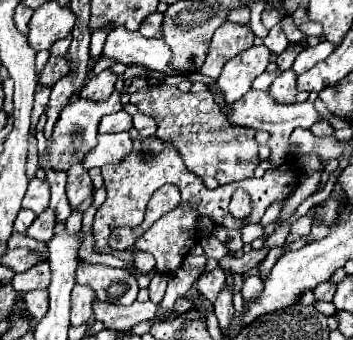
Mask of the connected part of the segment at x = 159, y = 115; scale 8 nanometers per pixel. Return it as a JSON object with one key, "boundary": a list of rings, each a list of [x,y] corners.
{"boundary":[[[172,84],[146,86],[134,92],[130,96],[130,102],[140,112],[156,120],[156,136],[164,142],[170,140],[180,150],[186,168],[196,176],[214,176],[220,184],[246,180],[254,176],[254,170],[260,164],[258,142],[254,138],[256,130],[232,124],[214,102],[210,90],[182,92],[178,90],[178,86]]]}

